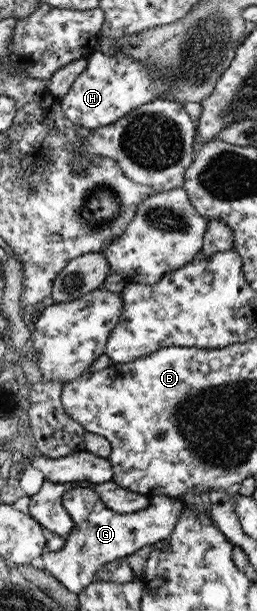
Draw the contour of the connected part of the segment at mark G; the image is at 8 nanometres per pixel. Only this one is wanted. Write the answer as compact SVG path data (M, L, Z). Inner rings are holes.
M81 486L65 492L62 504L65 512L73 519L75 527L65 539L65 547L61 551L55 553L45 551L41 557L44 563L43 569L67 590L78 594L97 582L97 573L106 563L121 557L127 558L151 545L167 540L181 518L185 503L181 498L169 496L149 498L150 502L145 509L123 515L109 509L97 493L87 487Z

